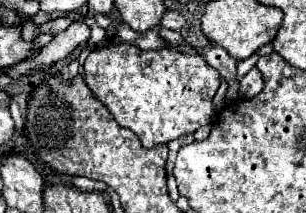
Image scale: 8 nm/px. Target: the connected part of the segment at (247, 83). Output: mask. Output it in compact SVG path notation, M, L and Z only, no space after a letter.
M254 66L242 80L240 80L240 96L242 98L254 98L262 90L262 74Z

